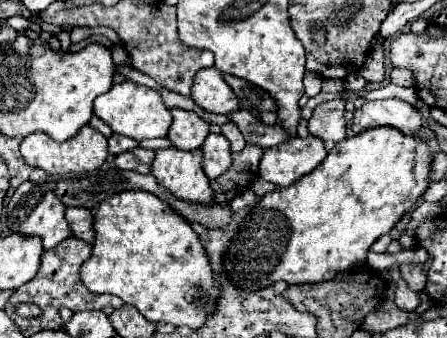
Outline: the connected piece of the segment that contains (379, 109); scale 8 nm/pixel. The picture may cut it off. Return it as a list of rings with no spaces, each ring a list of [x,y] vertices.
[[[388,98],[366,102],[360,110],[354,110],[352,130],[362,132],[376,126],[394,126],[404,134],[416,134],[422,126],[420,112],[408,102]]]

